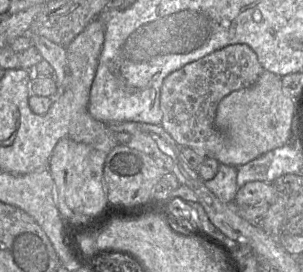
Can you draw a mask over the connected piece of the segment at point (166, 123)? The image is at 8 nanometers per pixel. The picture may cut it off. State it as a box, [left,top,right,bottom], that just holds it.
[161,44,263,158]

